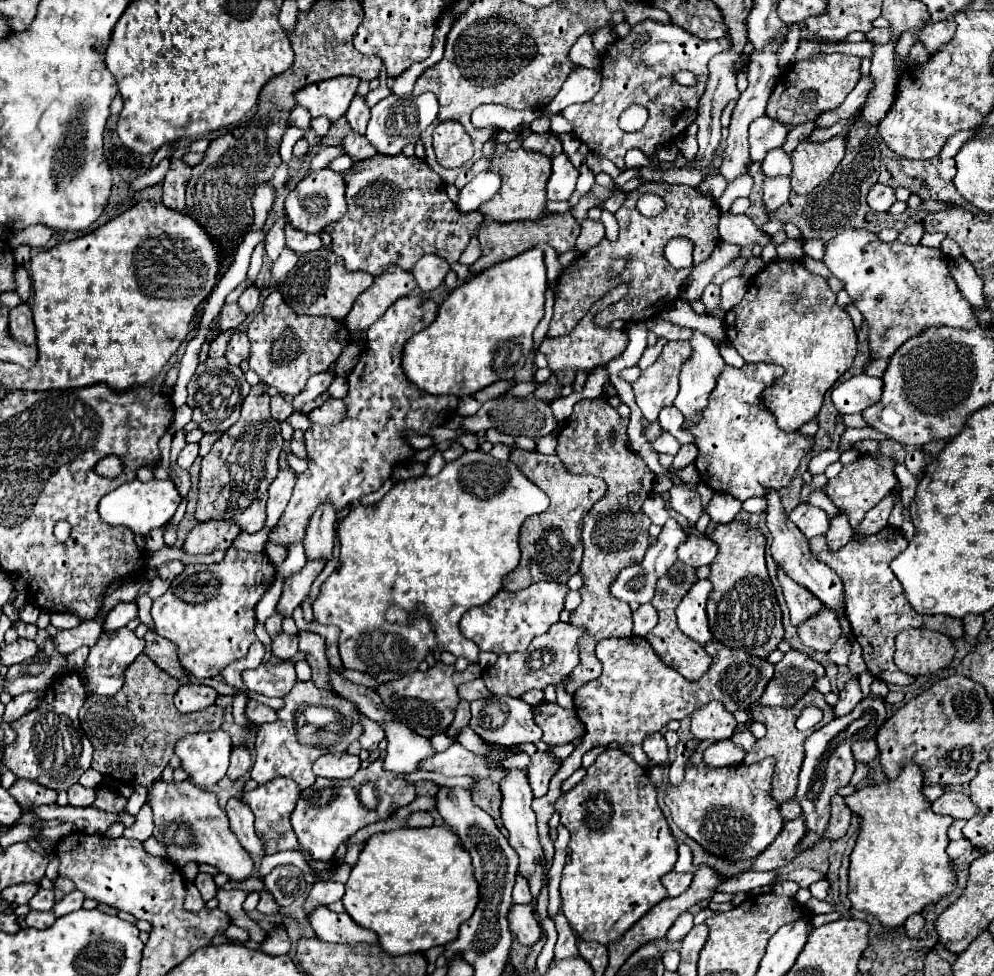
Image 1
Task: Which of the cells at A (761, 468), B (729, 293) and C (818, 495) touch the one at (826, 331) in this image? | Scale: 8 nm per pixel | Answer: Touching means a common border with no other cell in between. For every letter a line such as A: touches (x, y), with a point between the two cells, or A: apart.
A: touches (769, 386)
B: touches (741, 298)
C: apart

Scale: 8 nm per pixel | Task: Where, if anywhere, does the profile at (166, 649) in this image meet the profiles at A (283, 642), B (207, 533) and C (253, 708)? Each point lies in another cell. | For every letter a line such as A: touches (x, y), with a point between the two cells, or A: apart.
A: apart
B: apart
C: apart

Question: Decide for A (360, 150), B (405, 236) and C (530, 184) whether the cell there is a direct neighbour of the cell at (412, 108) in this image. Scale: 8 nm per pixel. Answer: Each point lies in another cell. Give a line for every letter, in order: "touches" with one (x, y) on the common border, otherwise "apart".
A: touches (370, 143)
B: touches (389, 154)
C: apart

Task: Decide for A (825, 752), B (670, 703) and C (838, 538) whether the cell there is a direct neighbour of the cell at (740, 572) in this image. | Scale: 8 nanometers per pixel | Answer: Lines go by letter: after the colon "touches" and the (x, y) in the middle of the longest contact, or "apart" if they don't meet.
A: apart
B: touches (739, 650)
C: apart

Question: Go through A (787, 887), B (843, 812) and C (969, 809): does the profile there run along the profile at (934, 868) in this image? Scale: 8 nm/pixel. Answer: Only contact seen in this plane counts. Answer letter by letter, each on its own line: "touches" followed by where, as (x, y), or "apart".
A: apart
B: touches (848, 805)
C: touches (940, 813)

